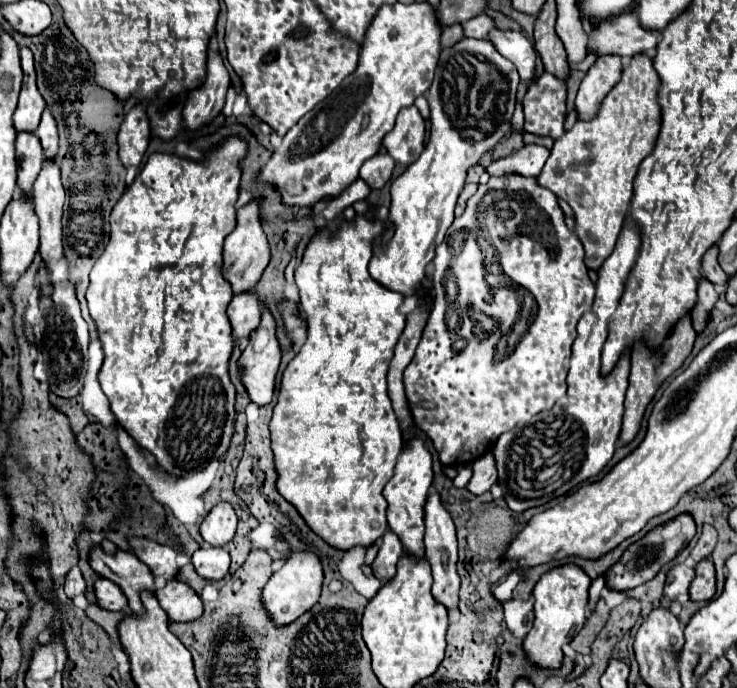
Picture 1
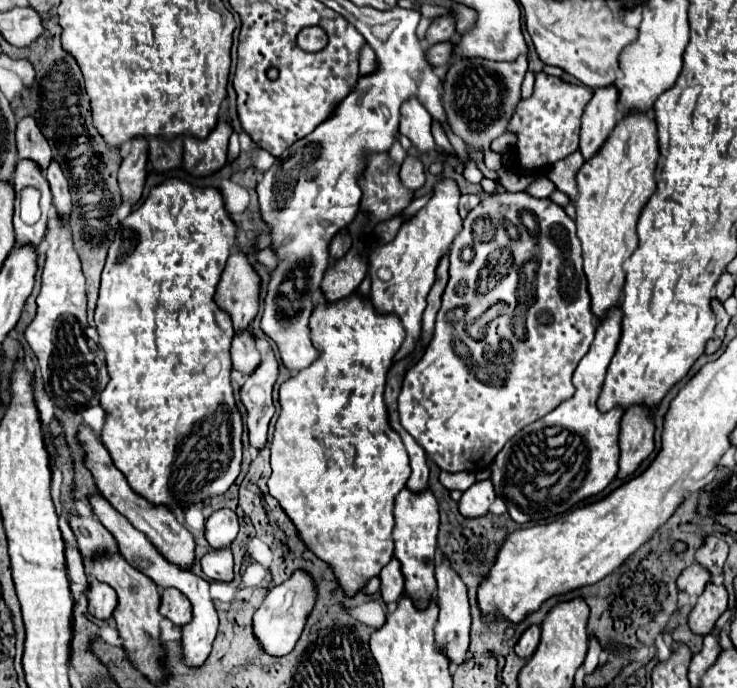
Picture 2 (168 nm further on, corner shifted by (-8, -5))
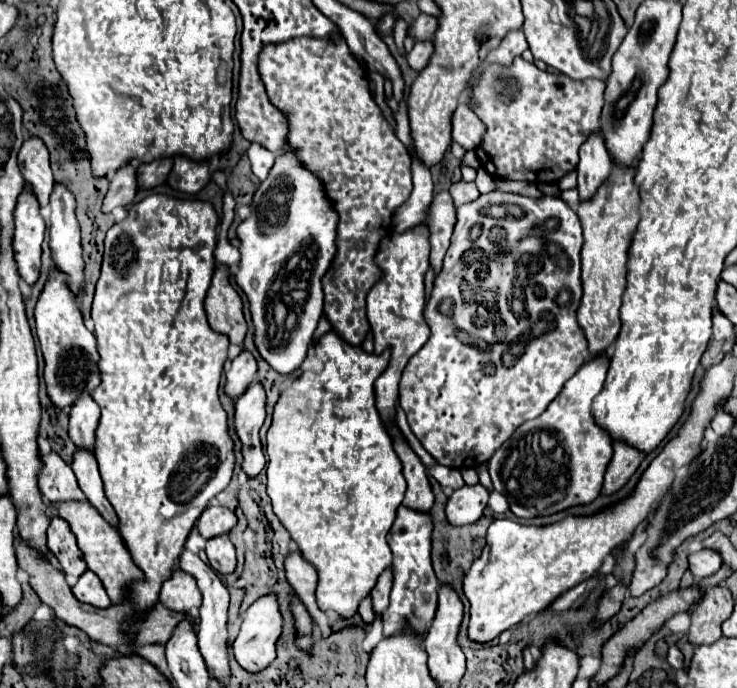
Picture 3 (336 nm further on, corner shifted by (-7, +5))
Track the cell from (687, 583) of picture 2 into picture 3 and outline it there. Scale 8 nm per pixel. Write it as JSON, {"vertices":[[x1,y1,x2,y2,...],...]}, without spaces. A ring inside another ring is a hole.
{"vertices":[[701,549,699,553,689,555,689,571,693,573,695,579,711,577,713,573,719,571,719,567,721,567,721,557,713,549]]}

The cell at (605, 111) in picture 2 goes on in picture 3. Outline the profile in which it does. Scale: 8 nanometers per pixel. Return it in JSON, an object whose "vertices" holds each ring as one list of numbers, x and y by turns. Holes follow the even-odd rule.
{"vertices":[[597,129,591,133,591,137,585,139,585,143,579,149,579,197,585,201,595,189,607,179,607,173,611,169,611,155,607,151,607,145,603,141,603,133]]}

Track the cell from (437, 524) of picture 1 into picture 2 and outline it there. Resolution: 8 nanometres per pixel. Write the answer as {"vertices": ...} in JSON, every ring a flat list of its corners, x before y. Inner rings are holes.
{"vertices":[[442,559,440,567,436,567,436,605,438,605,438,623,436,623,436,647,444,651,448,661,452,665,460,665,466,661,466,651,470,645,470,605,468,605,468,595,466,595,466,585,462,579,454,573,450,563]]}

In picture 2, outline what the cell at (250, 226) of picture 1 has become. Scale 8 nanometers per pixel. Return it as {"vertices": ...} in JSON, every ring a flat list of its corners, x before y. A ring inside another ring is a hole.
{"vertices":[[234,253,222,271,214,295,216,305,230,315,234,333,248,329,254,321,258,311,258,289,260,279,246,255]]}

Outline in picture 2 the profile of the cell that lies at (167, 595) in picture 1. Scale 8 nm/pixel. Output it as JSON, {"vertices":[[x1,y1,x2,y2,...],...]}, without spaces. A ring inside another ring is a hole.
{"vertices":[[166,589,164,591,164,605,160,605,160,613,166,619,170,619,174,625,182,627,192,619,190,599,176,589]]}

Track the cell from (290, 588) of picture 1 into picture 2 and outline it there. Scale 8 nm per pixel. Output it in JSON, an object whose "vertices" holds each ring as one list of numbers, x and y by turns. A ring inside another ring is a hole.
{"vertices":[[296,571,290,579,286,579,282,585,274,587,264,603,258,607,258,611,254,613,254,637,256,641,260,643,260,649,266,653,266,655,272,655,272,657,282,657,282,655,288,655,302,629,304,629,304,623,308,619,308,613,312,611,314,607,314,595,316,595,316,589,314,589,314,581,308,573,304,571]]}

